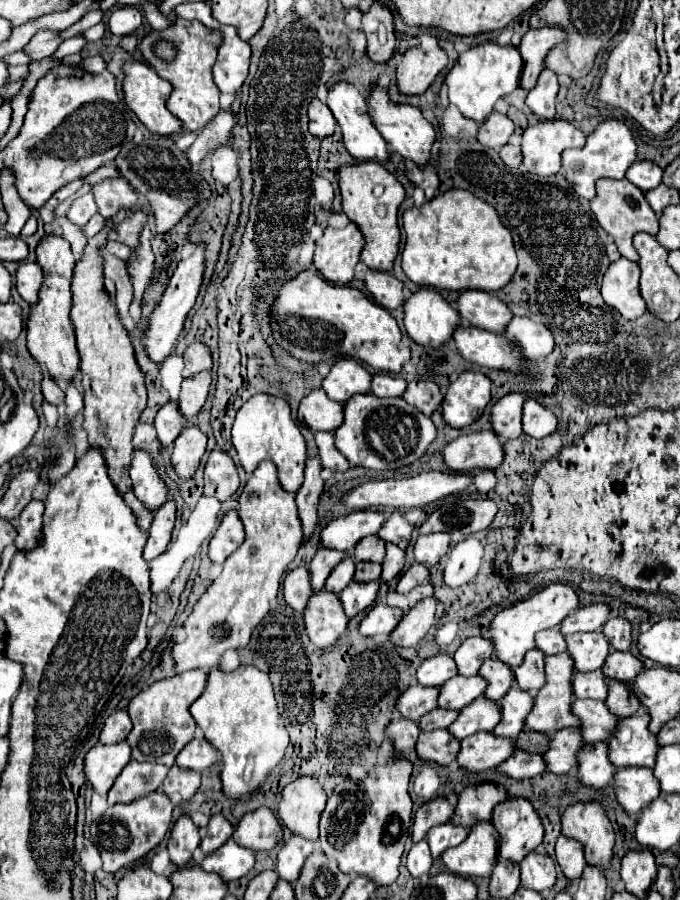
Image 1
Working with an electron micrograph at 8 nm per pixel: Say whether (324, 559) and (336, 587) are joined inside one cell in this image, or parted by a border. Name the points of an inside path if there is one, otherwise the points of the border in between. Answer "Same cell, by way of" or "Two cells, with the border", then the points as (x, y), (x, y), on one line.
Two cells, with the border (324, 589), (329, 574), (345, 558), (347, 553)

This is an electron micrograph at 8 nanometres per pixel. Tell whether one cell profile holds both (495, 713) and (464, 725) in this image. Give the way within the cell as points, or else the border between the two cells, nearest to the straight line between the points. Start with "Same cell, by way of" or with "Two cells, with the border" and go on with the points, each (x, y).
Same cell, by way of (463, 721)

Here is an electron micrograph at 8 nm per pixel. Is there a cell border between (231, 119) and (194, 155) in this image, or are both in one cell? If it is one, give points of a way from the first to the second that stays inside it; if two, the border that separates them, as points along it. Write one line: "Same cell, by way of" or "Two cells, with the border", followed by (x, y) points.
Same cell, by way of (210, 133)

